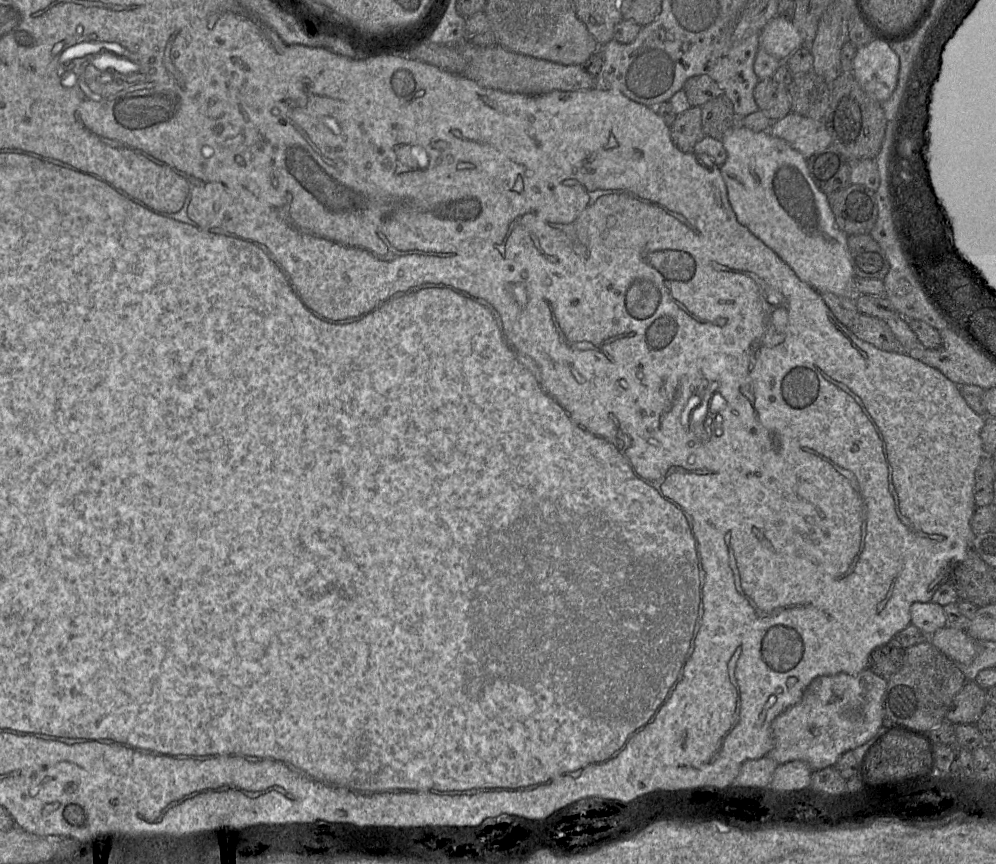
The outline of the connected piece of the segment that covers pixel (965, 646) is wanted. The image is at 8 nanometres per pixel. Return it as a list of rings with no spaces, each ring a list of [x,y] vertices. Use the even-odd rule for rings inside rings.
[[[950,626],[935,631],[929,642],[956,664],[970,665],[976,656],[977,641],[966,631]]]

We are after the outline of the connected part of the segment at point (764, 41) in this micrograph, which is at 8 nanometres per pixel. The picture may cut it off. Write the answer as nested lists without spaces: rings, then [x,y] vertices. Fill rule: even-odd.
[[[775,16],[759,33],[759,48],[779,61],[785,61],[802,46],[802,37],[793,21]]]

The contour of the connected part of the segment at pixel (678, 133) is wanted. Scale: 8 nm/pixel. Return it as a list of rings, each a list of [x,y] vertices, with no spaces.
[[[691,106],[678,114],[669,127],[672,142],[682,152],[693,152],[695,145],[705,137],[701,125],[701,107]]]

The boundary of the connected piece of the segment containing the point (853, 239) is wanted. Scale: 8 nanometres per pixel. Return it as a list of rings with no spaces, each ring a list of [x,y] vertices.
[[[869,234],[848,236],[847,247],[855,277],[883,281],[889,271],[889,263]]]

